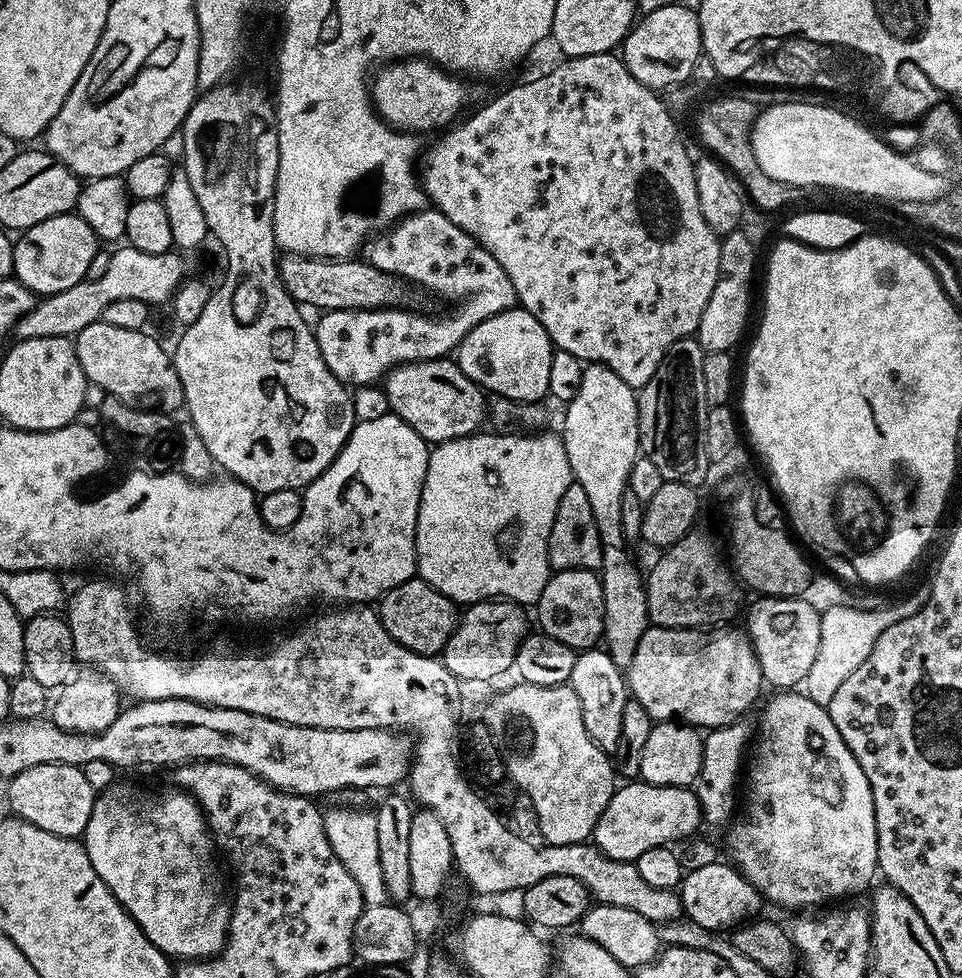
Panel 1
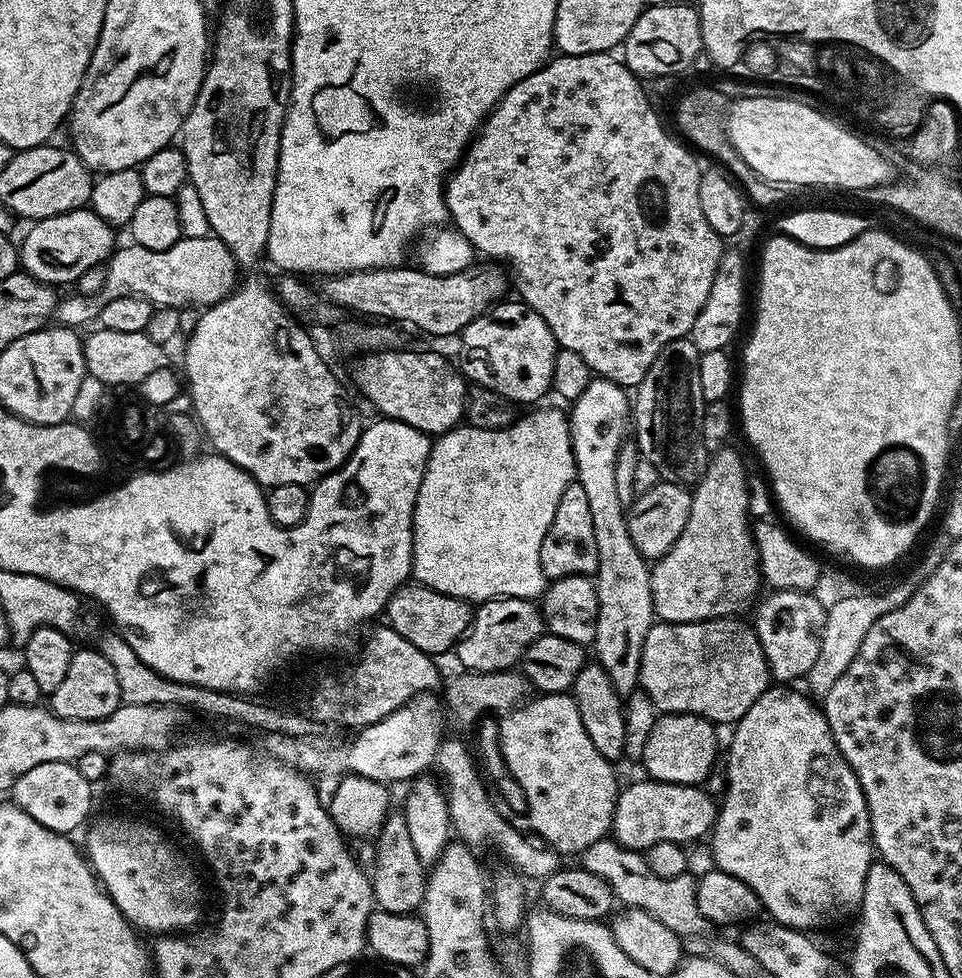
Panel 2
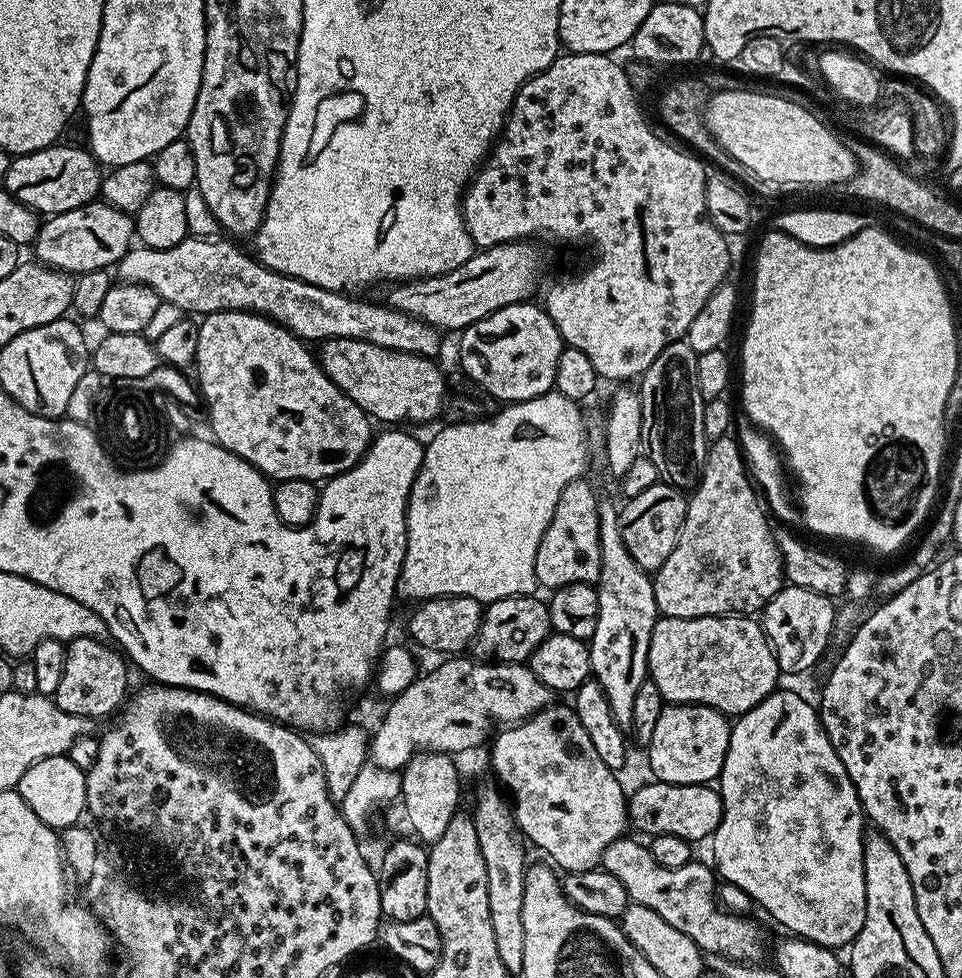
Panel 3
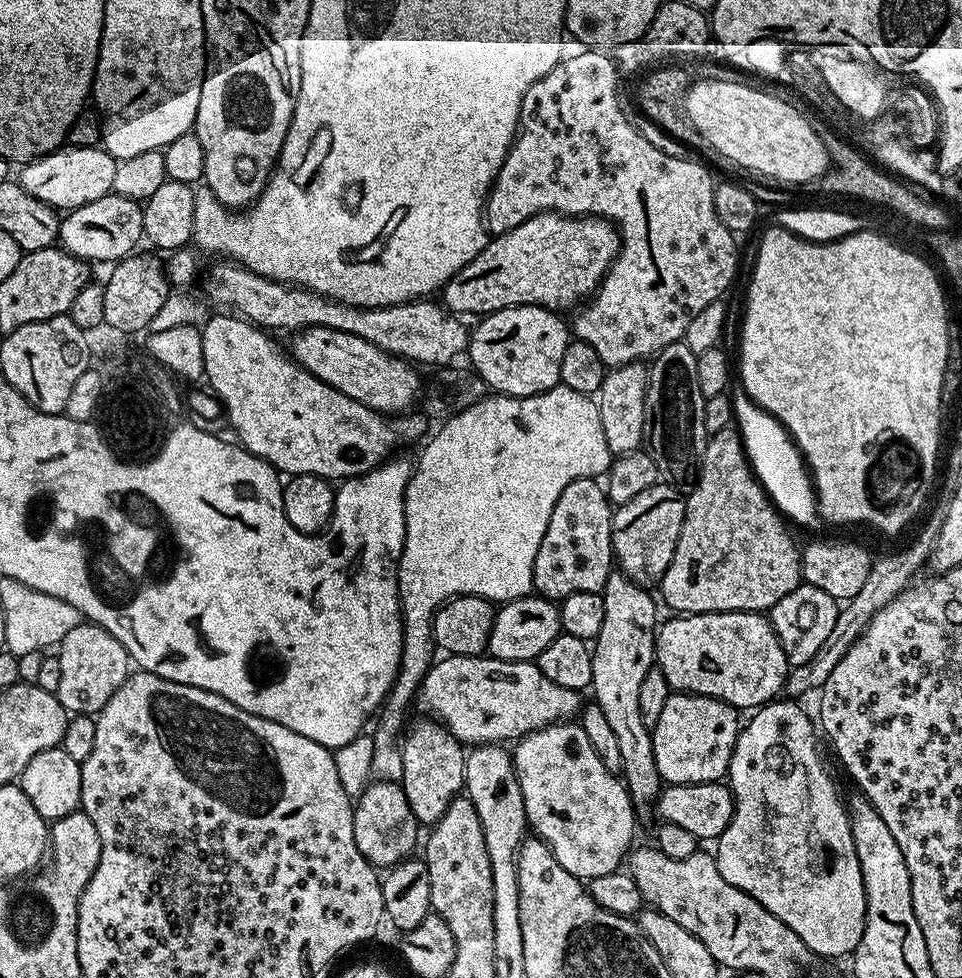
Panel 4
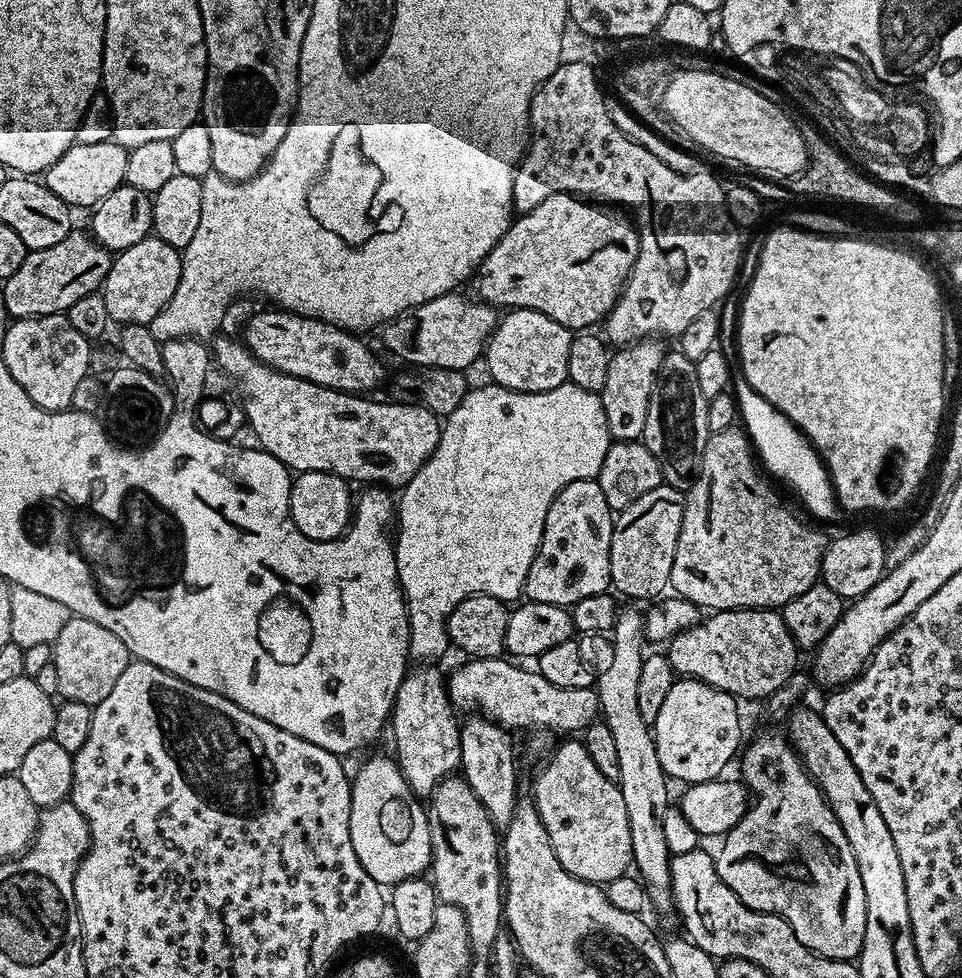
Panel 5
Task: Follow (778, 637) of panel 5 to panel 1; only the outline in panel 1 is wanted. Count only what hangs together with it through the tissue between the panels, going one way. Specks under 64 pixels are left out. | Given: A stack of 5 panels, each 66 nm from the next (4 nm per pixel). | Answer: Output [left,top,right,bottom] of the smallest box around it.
[626,626,765,730]

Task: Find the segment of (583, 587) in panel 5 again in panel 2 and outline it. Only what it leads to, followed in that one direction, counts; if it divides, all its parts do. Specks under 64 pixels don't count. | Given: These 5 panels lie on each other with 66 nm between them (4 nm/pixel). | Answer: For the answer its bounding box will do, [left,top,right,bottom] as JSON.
[540,483,598,581]

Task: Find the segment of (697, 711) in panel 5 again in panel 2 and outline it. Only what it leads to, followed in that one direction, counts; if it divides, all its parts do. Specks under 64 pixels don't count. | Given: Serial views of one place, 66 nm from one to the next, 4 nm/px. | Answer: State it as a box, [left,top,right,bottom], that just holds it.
[642,712,717,785]

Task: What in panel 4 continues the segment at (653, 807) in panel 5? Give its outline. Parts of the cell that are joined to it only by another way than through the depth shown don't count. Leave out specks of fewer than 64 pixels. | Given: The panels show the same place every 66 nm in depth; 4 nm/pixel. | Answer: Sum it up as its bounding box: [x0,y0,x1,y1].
[591,570,662,814]

